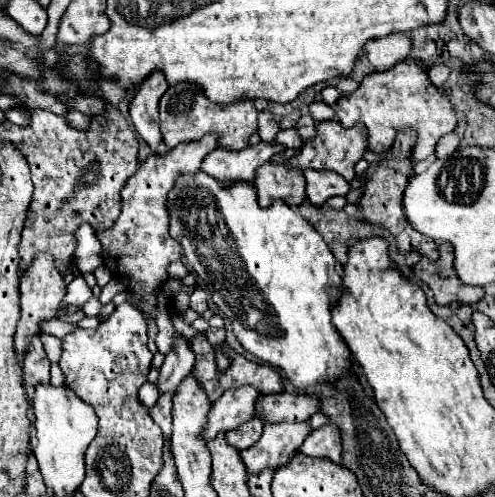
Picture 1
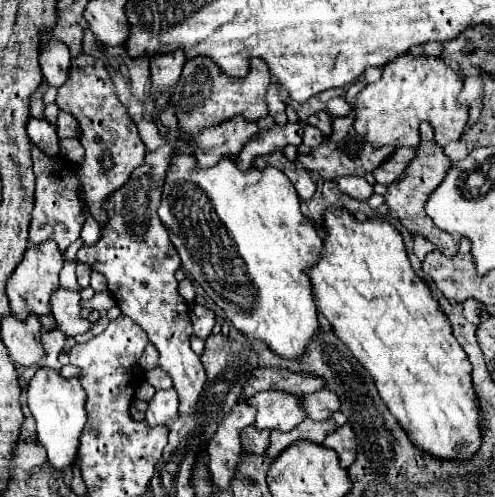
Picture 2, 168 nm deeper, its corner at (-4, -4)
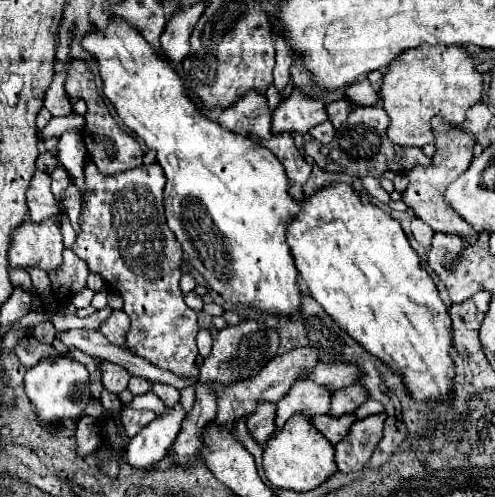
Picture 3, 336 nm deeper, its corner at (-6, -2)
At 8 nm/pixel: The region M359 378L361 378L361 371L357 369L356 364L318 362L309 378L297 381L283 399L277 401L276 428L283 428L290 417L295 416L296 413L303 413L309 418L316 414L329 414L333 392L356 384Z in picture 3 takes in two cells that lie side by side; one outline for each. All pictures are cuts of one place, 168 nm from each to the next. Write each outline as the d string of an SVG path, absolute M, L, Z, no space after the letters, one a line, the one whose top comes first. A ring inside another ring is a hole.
M318 362L309 378L317 385L325 385L330 392L334 392L356 384L361 378L361 371L356 364Z
M312 379L297 381L288 393L277 401L276 428L283 428L290 417L303 413L312 418L316 414L329 414L333 392L325 385L317 385Z

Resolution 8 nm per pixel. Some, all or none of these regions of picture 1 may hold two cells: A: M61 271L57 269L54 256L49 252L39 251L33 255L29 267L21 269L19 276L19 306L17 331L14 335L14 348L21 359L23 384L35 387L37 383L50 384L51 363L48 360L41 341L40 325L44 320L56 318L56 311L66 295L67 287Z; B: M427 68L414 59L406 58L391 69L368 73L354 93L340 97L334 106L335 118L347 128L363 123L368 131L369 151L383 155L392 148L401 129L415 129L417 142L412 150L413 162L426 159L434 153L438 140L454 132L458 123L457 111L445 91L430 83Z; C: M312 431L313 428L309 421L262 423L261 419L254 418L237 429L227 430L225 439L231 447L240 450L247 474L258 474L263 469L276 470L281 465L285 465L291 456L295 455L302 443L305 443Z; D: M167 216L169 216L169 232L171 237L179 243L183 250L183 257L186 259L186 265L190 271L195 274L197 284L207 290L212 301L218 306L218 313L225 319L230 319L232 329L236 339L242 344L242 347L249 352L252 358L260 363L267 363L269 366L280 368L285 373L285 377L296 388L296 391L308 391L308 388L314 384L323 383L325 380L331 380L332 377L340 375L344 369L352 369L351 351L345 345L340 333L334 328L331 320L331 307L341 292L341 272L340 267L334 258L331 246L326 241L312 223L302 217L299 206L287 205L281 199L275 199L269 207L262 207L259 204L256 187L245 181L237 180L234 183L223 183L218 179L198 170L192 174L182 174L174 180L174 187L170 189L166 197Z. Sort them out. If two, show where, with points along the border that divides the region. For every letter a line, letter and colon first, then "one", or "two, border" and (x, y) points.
A: two, border (39, 334), (36, 332), (30, 338), (21, 359)
B: one
C: two, border (262, 423), (262, 432), (257, 440), (240, 451)
D: one

